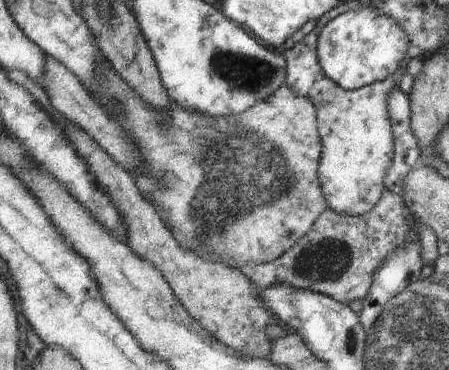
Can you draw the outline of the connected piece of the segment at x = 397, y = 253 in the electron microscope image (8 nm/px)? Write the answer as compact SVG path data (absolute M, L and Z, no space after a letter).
M392 89L390 91L390 97L388 97L388 117L392 121L392 133L394 133L394 159L392 159L392 165L388 167L388 175L384 179L384 185L386 185L386 191L396 195L400 201L402 201L402 217L404 217L404 223L406 223L406 229L408 229L408 237L402 245L398 245L396 249L392 249L384 261L374 269L372 273L372 281L370 281L370 287L368 287L368 293L362 297L362 311L358 315L360 319L360 325L362 329L366 329L374 317L382 311L382 305L398 295L406 285L414 283L420 279L420 273L422 273L422 247L420 247L420 227L418 227L418 221L414 217L414 213L410 211L410 207L406 205L406 199L404 199L404 181L406 181L406 175L410 175L412 169L418 169L420 167L420 147L418 147L418 139L414 137L412 129L410 129L410 99L400 91L400 89Z

